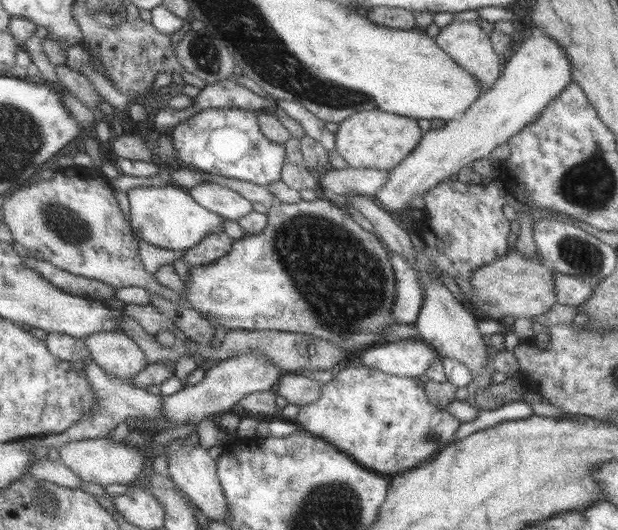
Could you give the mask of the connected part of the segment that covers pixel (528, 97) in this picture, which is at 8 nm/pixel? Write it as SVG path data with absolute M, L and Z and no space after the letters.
M536 27L538 32L521 44L514 47L511 53L504 58L503 73L496 81L496 84L481 92L478 98L455 119L449 120L441 129L430 129L425 133L424 139L419 142L414 150L398 166L389 169L388 182L384 188L374 197L378 205L386 209L388 213L400 216L404 210L411 207L410 201L416 195L425 195L440 182L450 179L461 168L472 164L478 158L489 158L490 152L497 146L507 142L512 135L522 130L532 119L540 114L540 111L570 82L571 77L570 61L565 52L549 36L546 36L541 29Z

